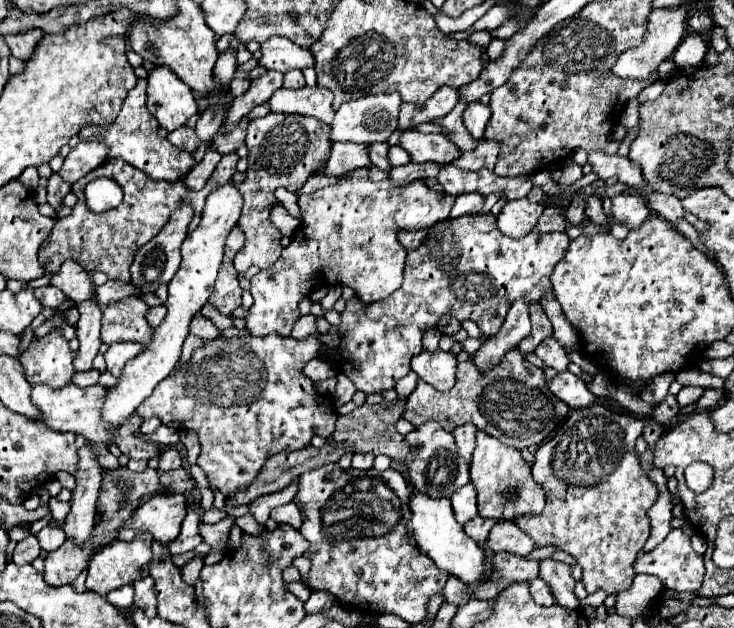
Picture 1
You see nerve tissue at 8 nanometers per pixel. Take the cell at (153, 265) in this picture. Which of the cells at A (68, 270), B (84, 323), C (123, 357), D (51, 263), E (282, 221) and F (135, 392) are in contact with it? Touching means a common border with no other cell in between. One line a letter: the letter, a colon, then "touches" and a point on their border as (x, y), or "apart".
A: apart
B: apart
C: apart
D: touches (162, 227)
E: apart
F: touches (180, 260)

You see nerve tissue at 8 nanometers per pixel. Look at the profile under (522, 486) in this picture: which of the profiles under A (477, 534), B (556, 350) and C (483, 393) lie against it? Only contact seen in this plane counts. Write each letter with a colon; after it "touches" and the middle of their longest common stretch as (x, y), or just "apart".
A: touches (486, 517)
B: apart
C: touches (499, 440)

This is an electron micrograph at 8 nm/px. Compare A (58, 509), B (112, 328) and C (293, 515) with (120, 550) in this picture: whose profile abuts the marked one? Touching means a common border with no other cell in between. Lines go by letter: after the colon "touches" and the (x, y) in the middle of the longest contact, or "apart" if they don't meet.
A: apart
B: apart
C: apart

